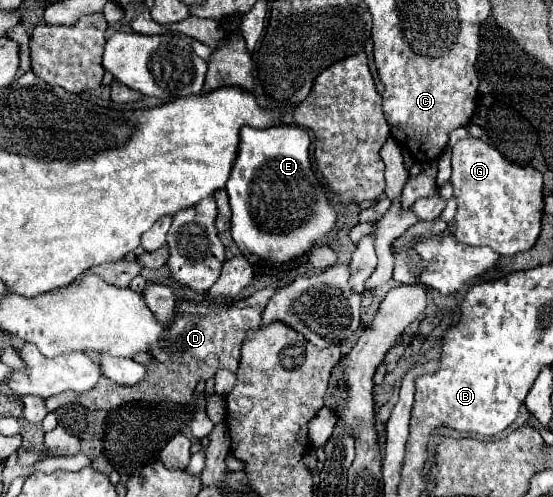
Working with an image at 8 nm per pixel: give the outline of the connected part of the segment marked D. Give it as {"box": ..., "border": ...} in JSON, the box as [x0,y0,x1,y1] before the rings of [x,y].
{"box":[44,285,276,439],"border":[[[276,285],[256,291],[252,297],[248,297],[244,301],[234,301],[232,305],[228,305],[224,309],[210,309],[210,307],[202,307],[202,305],[180,303],[178,317],[174,319],[174,325],[170,327],[168,345],[164,349],[154,351],[154,357],[158,361],[154,365],[146,367],[148,377],[142,383],[138,383],[134,387],[120,387],[114,381],[108,381],[102,377],[98,381],[98,385],[88,393],[62,393],[62,395],[46,399],[44,403],[46,403],[48,411],[70,405],[74,401],[88,409],[100,409],[100,411],[118,409],[128,401],[174,401],[180,405],[194,407],[194,415],[192,415],[188,427],[196,439],[202,439],[204,435],[208,435],[212,431],[214,423],[210,421],[210,417],[206,413],[206,397],[194,393],[196,383],[200,379],[214,377],[218,365],[228,367],[230,371],[238,369],[240,345],[250,329],[260,327],[260,315],[274,291],[276,291]]]}

